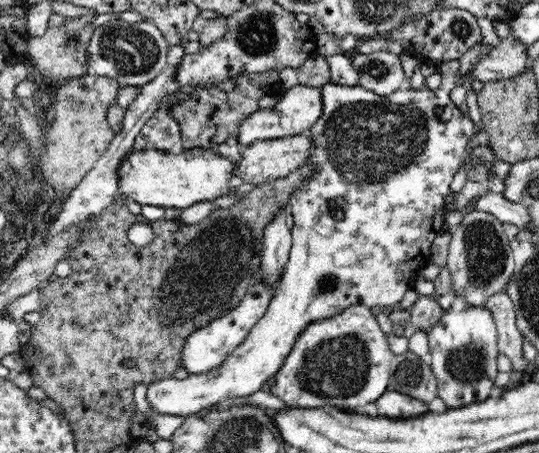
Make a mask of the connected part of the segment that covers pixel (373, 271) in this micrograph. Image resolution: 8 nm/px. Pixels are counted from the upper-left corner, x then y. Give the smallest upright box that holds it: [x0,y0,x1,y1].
[147,62,475,416]

